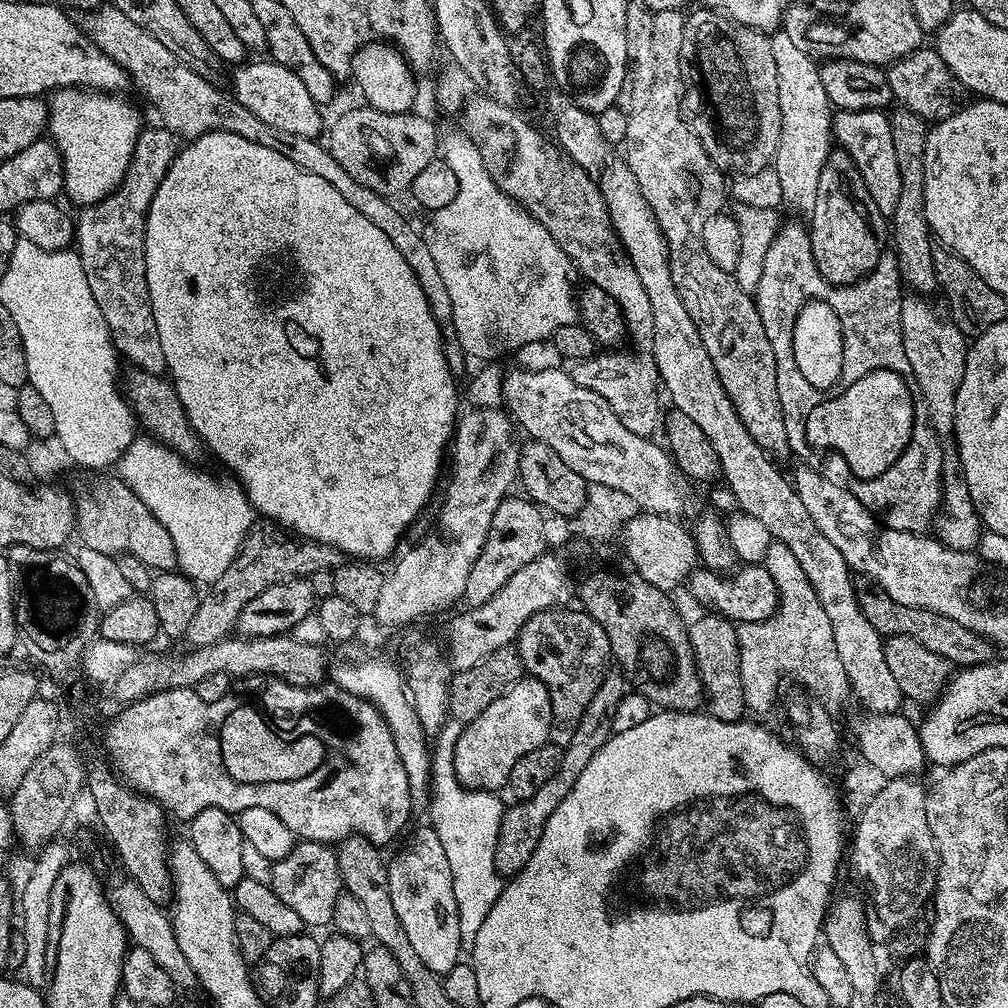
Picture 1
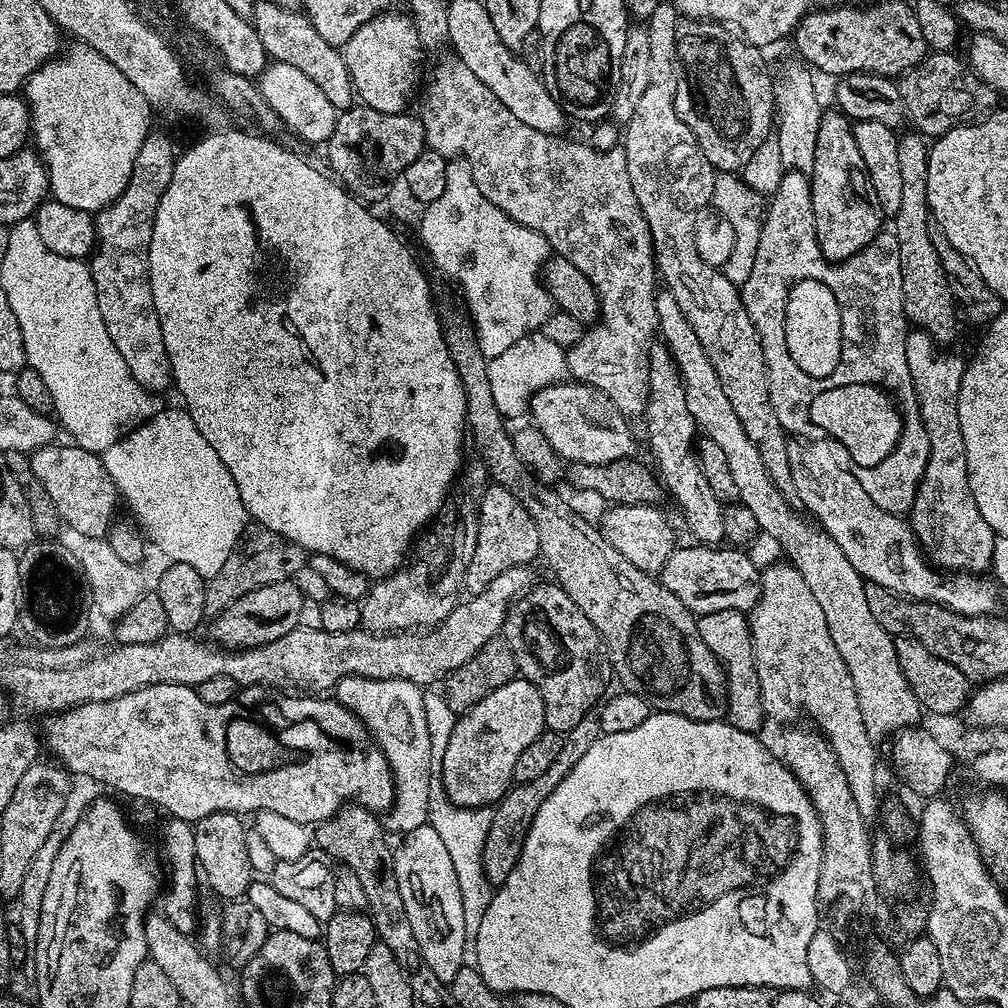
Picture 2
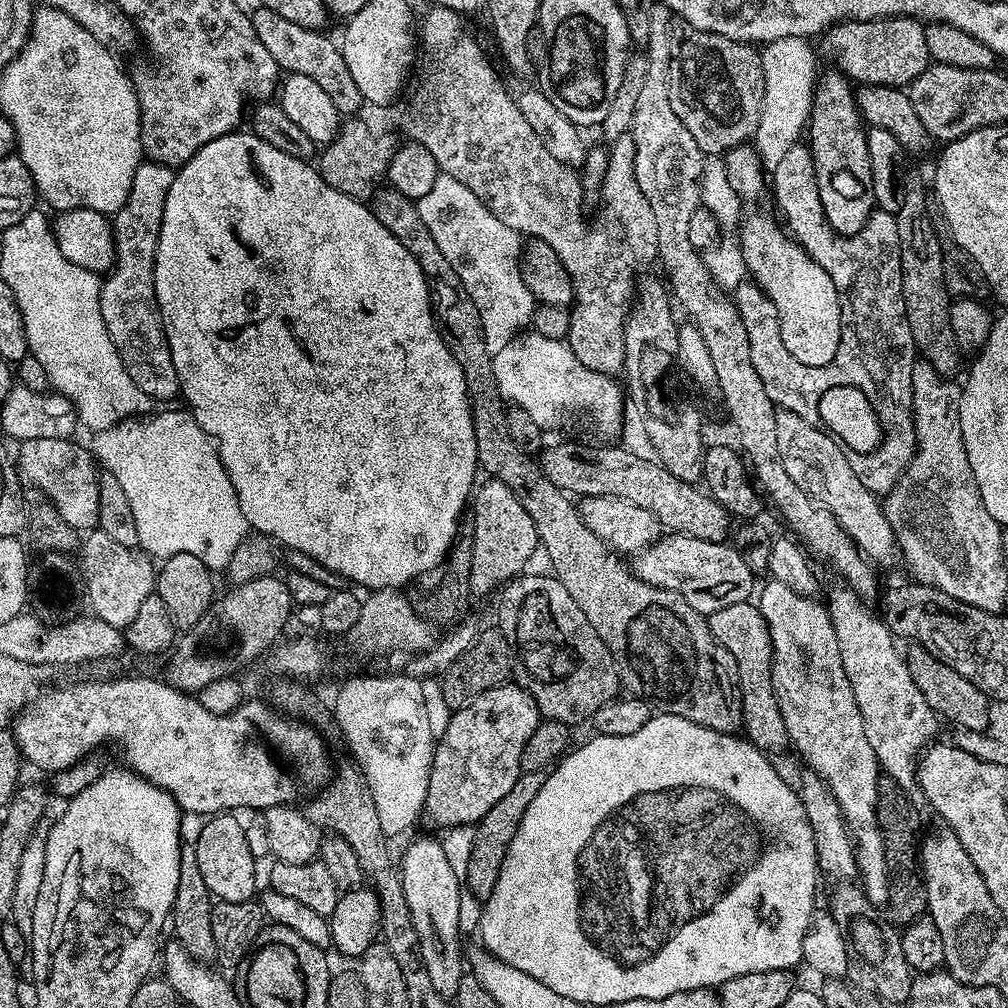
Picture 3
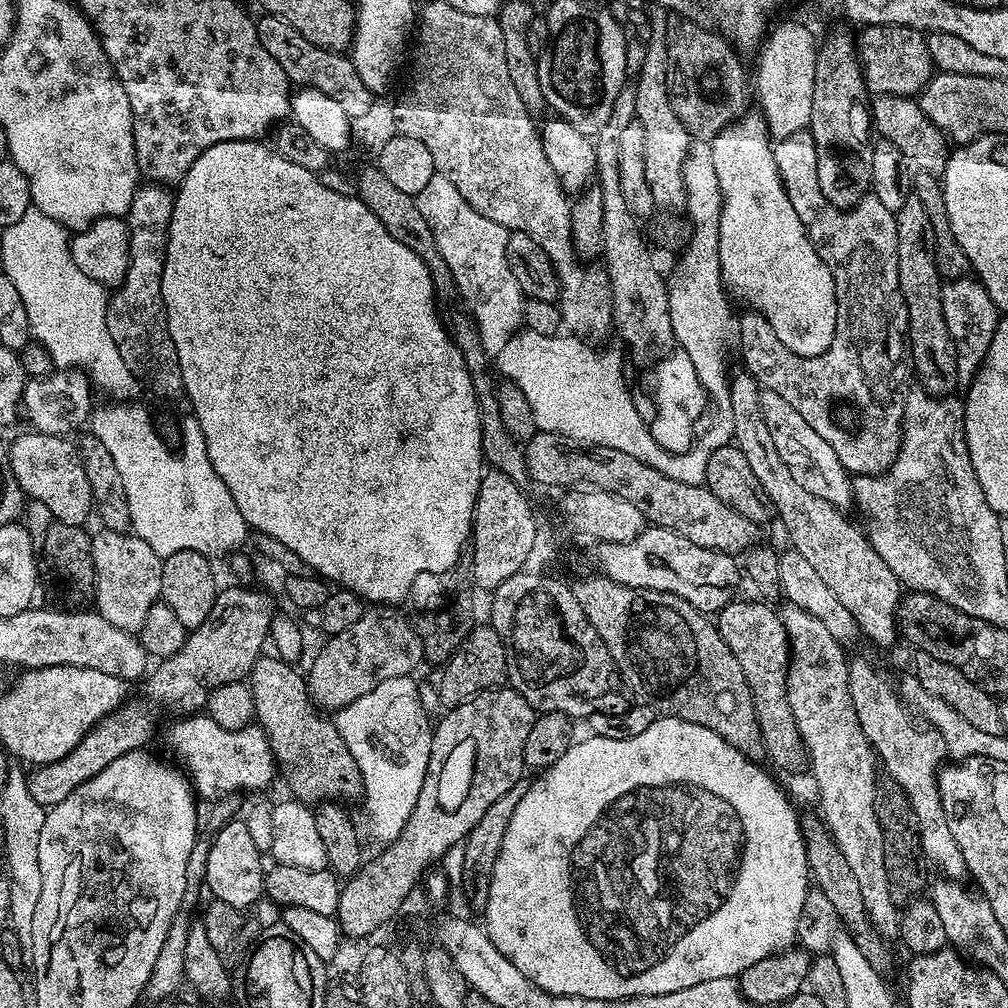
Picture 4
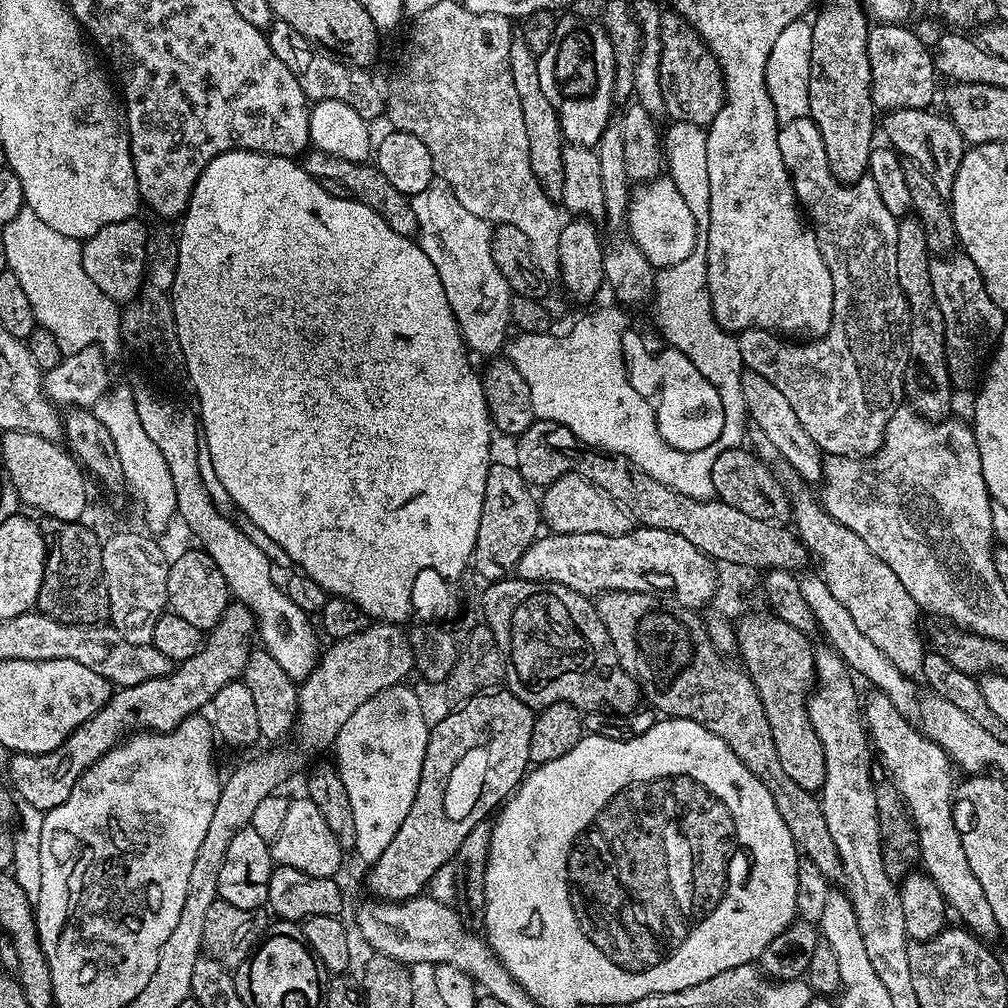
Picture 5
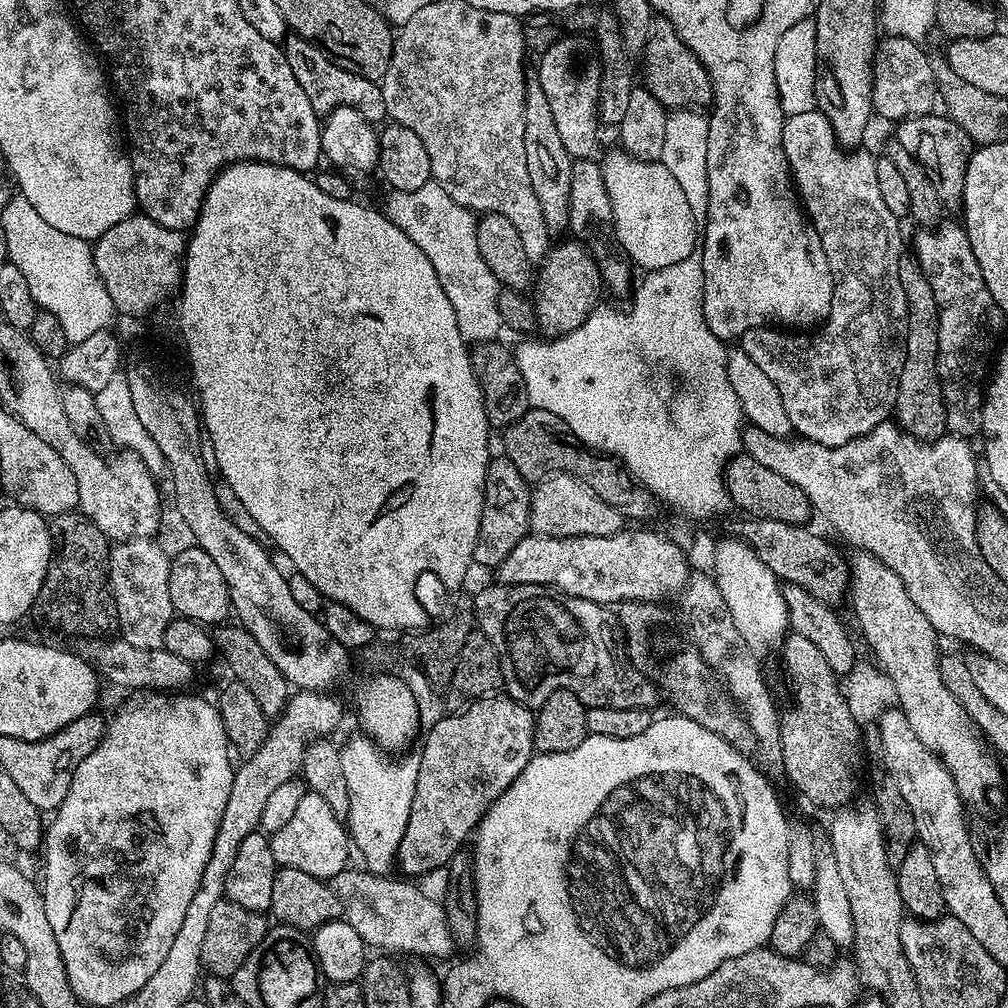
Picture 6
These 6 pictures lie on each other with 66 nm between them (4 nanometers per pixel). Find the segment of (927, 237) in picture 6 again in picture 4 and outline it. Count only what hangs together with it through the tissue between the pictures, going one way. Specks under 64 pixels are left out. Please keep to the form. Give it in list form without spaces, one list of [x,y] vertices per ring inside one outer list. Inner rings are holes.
[[[961,278],[947,281],[942,287],[942,314],[946,314],[946,330],[954,338],[954,354],[958,362],[957,381],[967,386],[972,383],[980,363],[990,350],[994,330],[1001,313],[994,306],[990,294],[986,294],[984,285],[975,278]]]

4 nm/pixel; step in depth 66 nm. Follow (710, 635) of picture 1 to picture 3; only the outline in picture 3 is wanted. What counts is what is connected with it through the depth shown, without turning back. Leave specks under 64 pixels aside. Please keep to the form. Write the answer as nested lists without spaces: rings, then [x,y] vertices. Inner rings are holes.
[[[743,600],[734,602],[734,606],[722,606],[722,610],[707,613],[706,617],[711,634],[734,656],[737,663],[743,735],[765,754],[780,752],[784,747],[787,749],[790,744],[788,731],[776,697],[772,694],[772,643],[759,607]]]

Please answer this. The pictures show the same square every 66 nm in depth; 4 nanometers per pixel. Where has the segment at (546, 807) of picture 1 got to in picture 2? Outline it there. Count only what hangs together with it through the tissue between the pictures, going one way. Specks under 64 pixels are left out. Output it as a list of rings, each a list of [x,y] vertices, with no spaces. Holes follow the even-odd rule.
[[[599,715],[584,716],[582,722],[578,722],[578,726],[574,726],[564,736],[562,754],[558,754],[554,766],[550,766],[550,770],[546,770],[546,774],[534,778],[534,782],[509,787],[504,797],[496,801],[492,808],[490,832],[486,834],[486,846],[482,846],[482,866],[489,885],[499,886],[502,882],[506,882],[510,870],[514,868],[520,857],[520,851],[524,845],[524,835],[527,834],[528,828],[532,824],[534,814],[538,814],[538,806],[542,806],[542,802],[546,802],[546,798],[555,790],[558,782],[562,782],[562,778],[566,778],[566,774],[570,774],[570,770],[574,766],[578,766],[578,758],[582,758],[582,754],[586,754],[586,750],[590,750],[590,746],[594,746],[594,742],[600,735],[602,733]]]

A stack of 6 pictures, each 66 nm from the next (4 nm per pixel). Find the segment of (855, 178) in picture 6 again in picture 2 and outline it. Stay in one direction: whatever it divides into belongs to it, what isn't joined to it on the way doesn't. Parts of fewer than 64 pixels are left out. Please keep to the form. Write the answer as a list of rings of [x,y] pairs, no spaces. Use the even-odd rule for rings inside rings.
[[[785,171],[778,190],[771,193],[764,230],[758,242],[758,254],[754,258],[754,270],[750,270],[750,278],[742,286],[742,295],[746,310],[760,335],[762,354],[768,367],[770,402],[776,412],[786,416],[792,406],[796,406],[794,390],[798,390],[798,386],[794,386],[794,382],[800,384],[802,380],[806,382],[804,396],[818,394],[814,398],[828,410],[818,412],[816,420],[820,424],[826,422],[824,414],[836,416],[844,410],[868,410],[868,400],[880,400],[880,396],[890,404],[898,420],[898,434],[894,438],[898,446],[888,460],[876,466],[856,460],[854,478],[858,478],[862,490],[874,498],[874,506],[897,514],[911,513],[930,458],[930,438],[920,413],[916,387],[910,378],[910,366],[906,366],[910,321],[904,312],[902,258],[895,231],[881,230],[857,256],[843,262],[829,262],[816,241],[812,181],[803,171]],[[805,278],[834,286],[836,301],[840,304],[844,335],[842,354],[834,374],[826,378],[806,374],[794,362],[792,351],[786,346],[786,286]]]

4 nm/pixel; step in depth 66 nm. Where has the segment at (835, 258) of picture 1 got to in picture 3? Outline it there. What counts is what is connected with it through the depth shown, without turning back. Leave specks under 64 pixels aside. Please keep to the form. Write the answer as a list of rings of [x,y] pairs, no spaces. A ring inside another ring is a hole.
[[[839,70],[831,71],[825,76],[823,73],[816,85],[812,114],[806,125],[806,140],[808,136],[822,210],[839,236],[853,236],[866,226],[876,208],[868,133],[864,117],[856,105],[853,81]]]

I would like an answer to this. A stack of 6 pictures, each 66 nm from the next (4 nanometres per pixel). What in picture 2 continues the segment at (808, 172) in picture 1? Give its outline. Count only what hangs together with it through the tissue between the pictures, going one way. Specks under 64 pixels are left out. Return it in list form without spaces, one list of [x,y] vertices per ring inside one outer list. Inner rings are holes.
[[[798,60],[790,63],[784,70],[784,76],[775,83],[776,90],[776,139],[779,142],[779,153],[783,164],[793,171],[811,171],[814,162],[814,151],[818,140],[818,126],[824,113],[823,106],[814,84],[813,71]]]

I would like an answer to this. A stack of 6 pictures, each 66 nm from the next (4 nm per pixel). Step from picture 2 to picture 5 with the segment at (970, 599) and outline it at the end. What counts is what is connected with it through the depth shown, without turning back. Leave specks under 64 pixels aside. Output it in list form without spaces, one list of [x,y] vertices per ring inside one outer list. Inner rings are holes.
[[[751,370],[741,372],[740,385],[744,406],[751,423],[760,428],[762,434],[770,438],[770,442],[774,442],[774,447],[778,450],[780,457],[790,462],[793,470],[800,475],[801,481],[812,482],[808,480],[816,479],[819,481],[824,475],[825,457],[814,442],[814,438],[806,434],[802,422],[798,422],[798,414],[794,414],[794,406],[790,406],[786,394],[782,394],[782,390],[774,386],[774,382],[770,382],[762,374]]]

